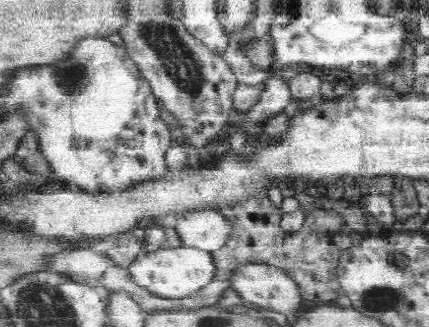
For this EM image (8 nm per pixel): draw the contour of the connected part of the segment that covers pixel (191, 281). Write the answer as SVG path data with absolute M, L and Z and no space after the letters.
M179 246L176 248L155 250L154 252L141 253L130 263L130 274L133 279L149 291L161 297L187 297L202 287L209 285L216 272L216 263L212 252Z

